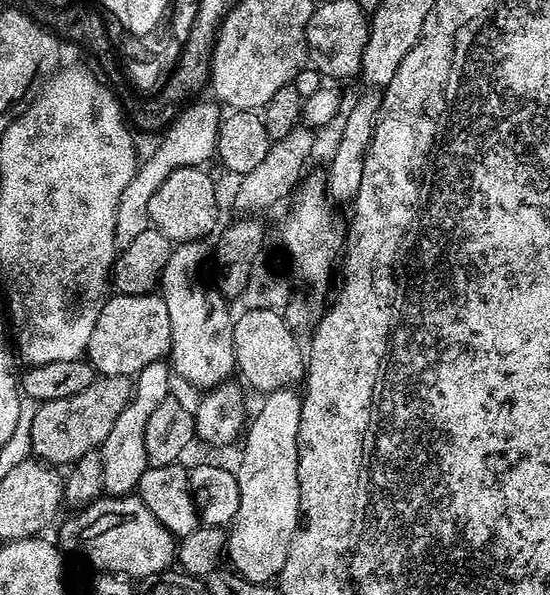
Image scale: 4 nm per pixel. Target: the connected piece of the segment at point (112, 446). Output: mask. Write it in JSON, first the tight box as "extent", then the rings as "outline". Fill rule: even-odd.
{"extent":[97,360,173,497],"outline":[[[166,360],[149,363],[149,367],[135,374],[129,403],[125,411],[117,415],[117,423],[113,423],[109,435],[105,435],[97,450],[103,464],[104,494],[122,497],[138,490],[141,475],[149,468],[145,455],[145,427],[149,424],[149,415],[157,411],[157,403],[164,401],[172,392],[171,381],[173,382],[173,373]]]}

